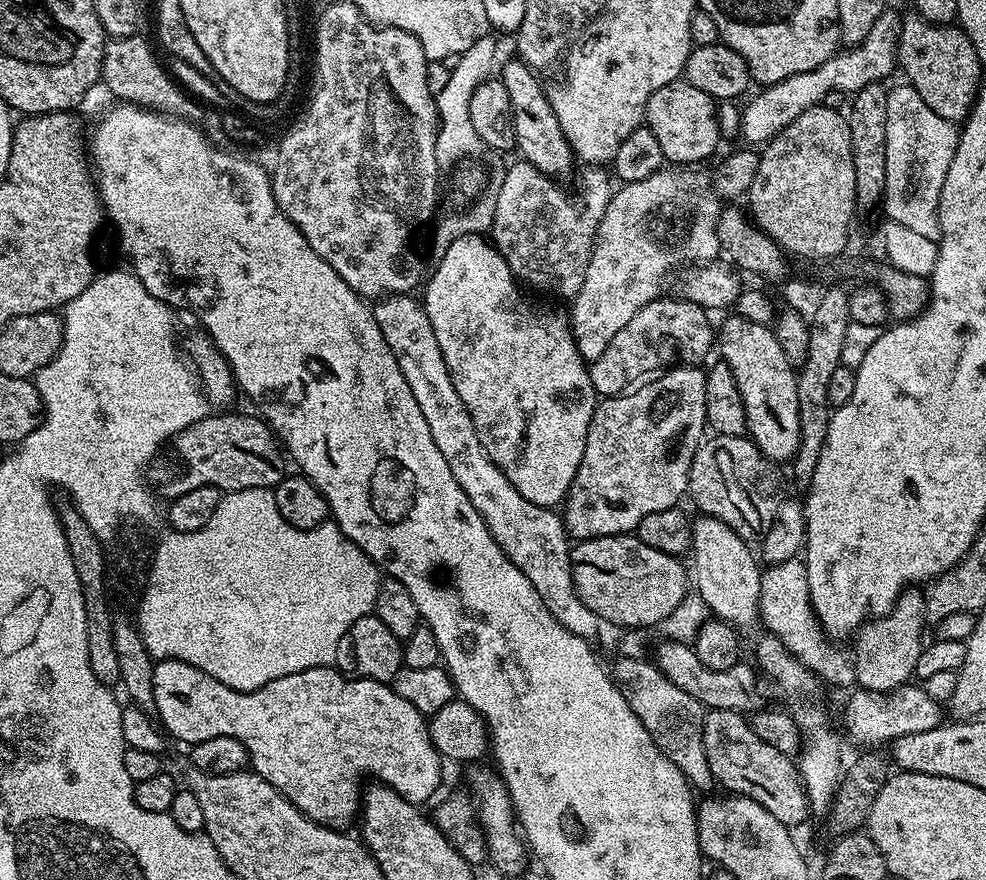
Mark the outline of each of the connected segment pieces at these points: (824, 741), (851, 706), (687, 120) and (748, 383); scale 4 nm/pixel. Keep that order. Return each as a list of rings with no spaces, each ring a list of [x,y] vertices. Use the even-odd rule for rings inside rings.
[[[763,635],[756,640],[755,667],[765,681],[772,680],[773,690],[780,695],[781,702],[779,701],[779,703],[783,705],[800,728],[802,751],[798,756],[798,767],[800,781],[804,784],[811,811],[827,813],[839,790],[842,764],[840,766],[840,744],[836,741],[831,726],[828,725],[828,716],[824,710],[823,702],[820,701],[821,681],[815,672],[810,671],[798,658],[794,658],[794,654],[790,654],[790,650],[786,650],[786,646],[782,646],[782,642],[777,636]]]
[[[909,682],[893,692],[871,692],[857,687],[844,708],[844,728],[856,744],[880,744],[897,740],[906,734],[922,734],[934,730],[942,722],[941,701],[930,698],[923,686]]]
[[[677,82],[662,86],[650,94],[644,111],[644,124],[658,138],[665,161],[672,166],[696,166],[722,143],[718,118],[717,101],[710,94],[702,94],[687,82]]]
[[[728,314],[724,325],[718,328],[718,352],[722,355],[723,363],[730,366],[732,377],[736,383],[738,394],[744,407],[744,423],[746,432],[758,450],[766,458],[775,462],[788,462],[795,456],[800,445],[800,423],[798,422],[798,386],[796,385],[797,369],[782,354],[782,346],[778,346],[775,331],[767,324],[748,321],[737,314]]]

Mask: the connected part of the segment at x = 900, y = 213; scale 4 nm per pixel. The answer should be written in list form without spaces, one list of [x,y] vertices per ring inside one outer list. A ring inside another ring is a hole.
[[[909,84],[890,88],[886,98],[886,182],[882,199],[885,217],[939,243],[940,196],[946,170],[954,160],[959,129],[939,117]]]

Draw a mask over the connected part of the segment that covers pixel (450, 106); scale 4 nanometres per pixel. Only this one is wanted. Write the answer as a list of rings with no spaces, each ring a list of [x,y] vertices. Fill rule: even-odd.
[[[492,34],[478,38],[478,42],[474,42],[474,46],[470,46],[470,50],[461,54],[461,62],[450,74],[450,82],[446,82],[446,87],[442,91],[435,93],[438,113],[436,158],[441,165],[459,165],[461,162],[467,161],[464,160],[467,156],[474,155],[478,150],[481,151],[482,145],[478,138],[478,130],[474,130],[474,125],[470,122],[470,97],[473,96],[474,90],[482,81],[493,75],[494,65],[497,63],[495,38],[497,39]]]

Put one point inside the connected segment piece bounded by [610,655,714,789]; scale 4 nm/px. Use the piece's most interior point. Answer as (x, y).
(675, 721)

